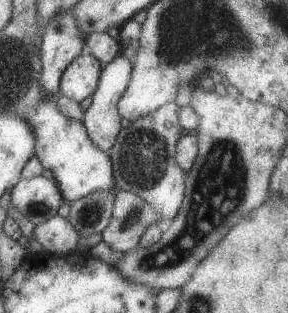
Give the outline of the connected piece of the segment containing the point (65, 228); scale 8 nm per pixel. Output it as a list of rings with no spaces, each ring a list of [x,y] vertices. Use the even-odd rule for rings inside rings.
[[[57,214],[41,225],[36,225],[33,236],[44,252],[54,256],[77,252],[76,246],[80,238],[69,220]]]

